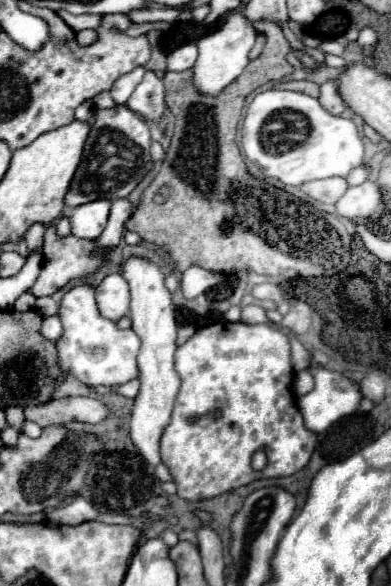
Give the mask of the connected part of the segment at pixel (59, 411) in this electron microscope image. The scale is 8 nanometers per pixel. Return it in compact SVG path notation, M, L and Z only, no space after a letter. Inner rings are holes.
M59 398L45 406L29 406L27 420L37 422L41 428L65 426L69 422L97 424L109 414L109 408L95 398Z

